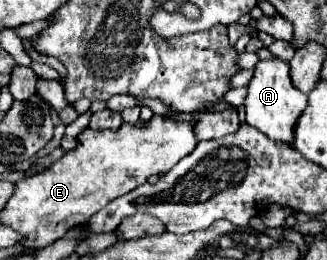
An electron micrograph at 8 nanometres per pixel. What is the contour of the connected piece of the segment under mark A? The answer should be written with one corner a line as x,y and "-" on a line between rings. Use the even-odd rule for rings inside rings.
266,59
260,61
256,67
256,73
248,85
248,97
244,103
246,109
246,123
256,127
258,131
262,131
264,135
268,135
274,141
282,141
292,145
294,143
294,129
296,123
300,119
300,115
304,113
304,109
308,107
308,95
302,95
290,81
290,73
288,73
288,63
284,63
282,59

